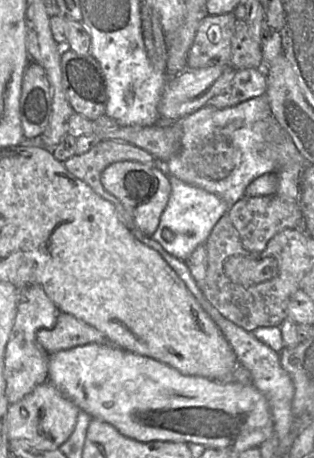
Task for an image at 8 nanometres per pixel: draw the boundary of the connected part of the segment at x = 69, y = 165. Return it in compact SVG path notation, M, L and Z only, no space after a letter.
M101 140L88 152L74 155L64 166L74 176L87 183L98 195L113 204L116 212L129 230L139 230L137 225L118 198L109 193L102 184L103 171L119 161L135 161L143 164L160 163L152 154L123 140Z

